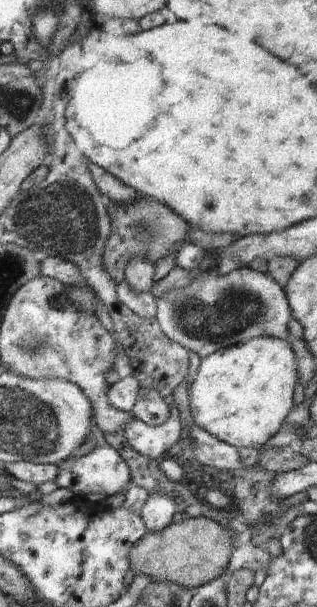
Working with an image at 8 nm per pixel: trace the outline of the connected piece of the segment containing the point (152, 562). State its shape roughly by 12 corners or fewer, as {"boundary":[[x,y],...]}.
{"boundary":[[206,517],[148,531],[129,563],[196,588],[224,575],[231,532]]}

